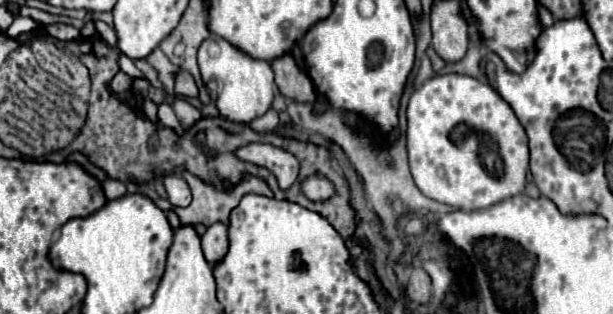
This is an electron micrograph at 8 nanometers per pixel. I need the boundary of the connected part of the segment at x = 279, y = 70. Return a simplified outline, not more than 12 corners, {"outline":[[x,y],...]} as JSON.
{"outline":[[291,54],[269,62],[279,92],[297,102],[315,102],[311,78]]}

